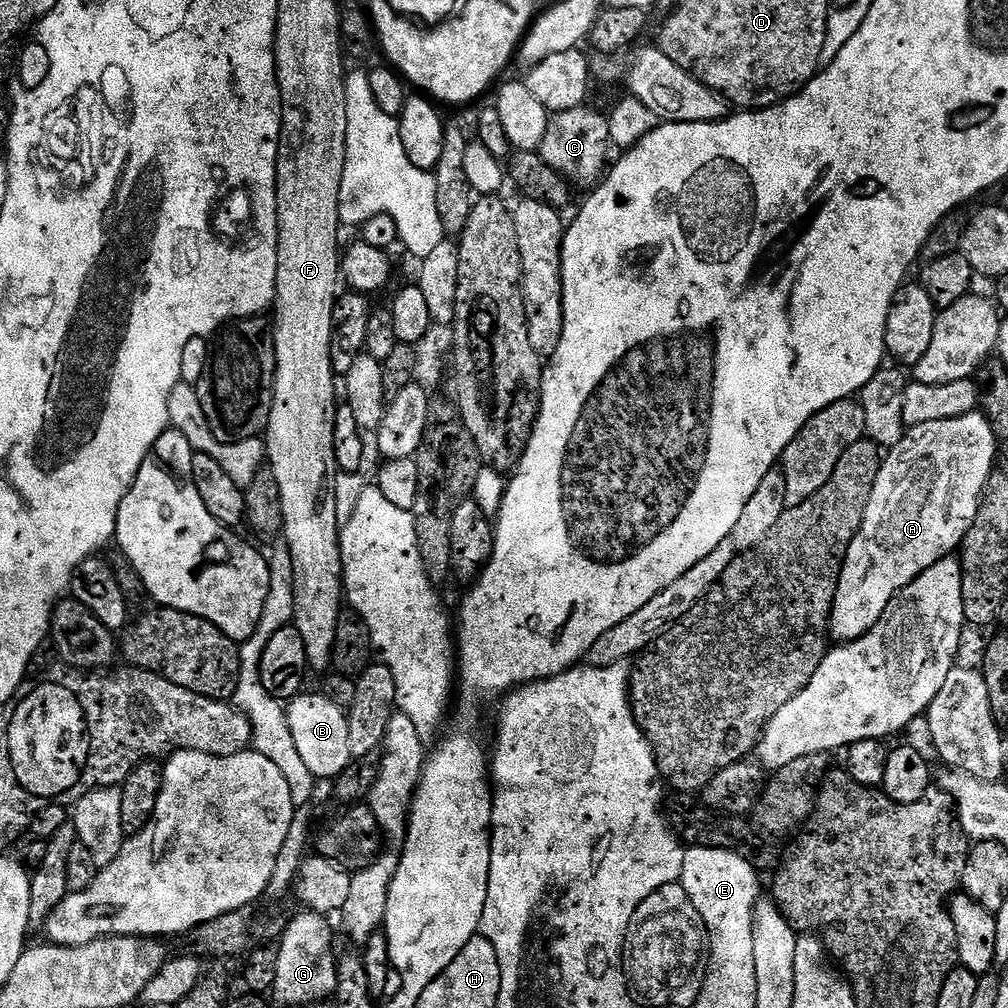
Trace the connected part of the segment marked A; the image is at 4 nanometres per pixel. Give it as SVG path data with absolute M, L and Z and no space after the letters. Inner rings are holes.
M980 410L966 412L944 420L911 425L904 437L887 449L884 464L878 470L862 526L850 542L838 584L836 602L832 607L830 636L833 641L847 642L864 636L885 619L890 602L918 574L939 560L951 557L963 545L970 526L980 509L980 501L988 487L996 464L998 432L993 421Z

